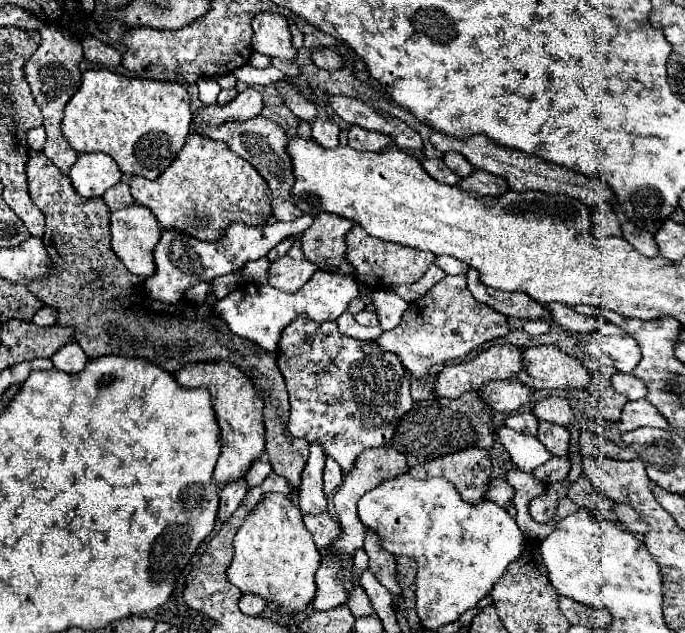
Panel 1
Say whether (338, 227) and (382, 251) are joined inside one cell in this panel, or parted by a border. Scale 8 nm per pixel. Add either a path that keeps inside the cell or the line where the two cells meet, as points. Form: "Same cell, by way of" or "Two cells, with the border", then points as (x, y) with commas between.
Two cells, with the border (354, 223), (353, 229), (346, 237), (346, 257), (356, 268), (361, 282), (365, 284), (369, 292)

